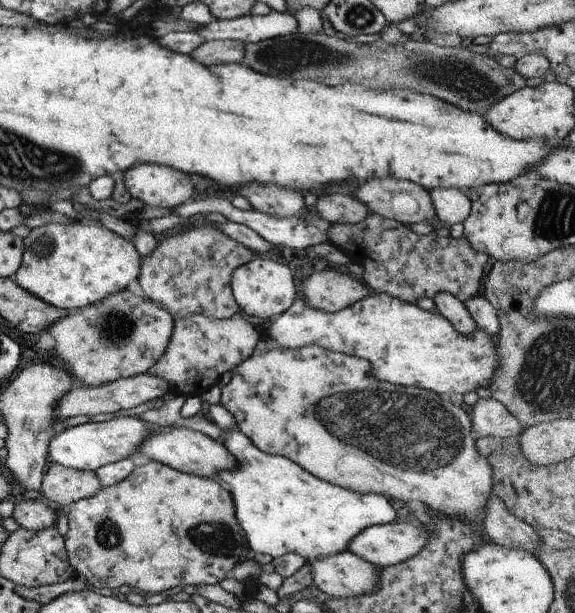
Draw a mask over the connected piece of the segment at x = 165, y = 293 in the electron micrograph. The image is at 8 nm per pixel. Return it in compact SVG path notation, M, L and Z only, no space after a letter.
M211 220L197 221L195 226L188 226L177 235L163 238L156 244L153 255L141 256L141 272L138 283L142 287L145 298L170 309L182 317L190 313L212 315L216 318L229 318L241 314L241 309L231 292L231 275L233 271L252 260L255 254L245 245L229 238L217 223Z

